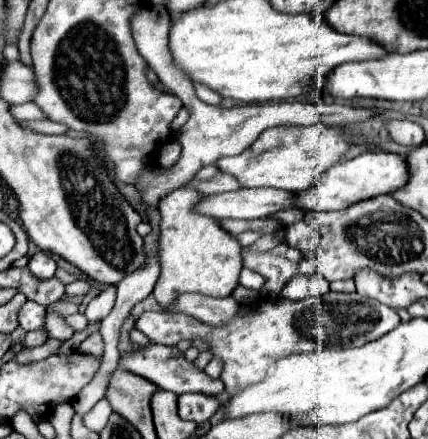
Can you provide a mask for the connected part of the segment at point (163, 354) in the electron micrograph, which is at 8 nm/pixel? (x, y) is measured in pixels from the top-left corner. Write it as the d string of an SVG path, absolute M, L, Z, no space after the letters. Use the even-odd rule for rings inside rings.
M150 344L144 346L142 350L132 352L130 356L120 360L120 366L126 368L132 374L138 374L150 382L154 382L162 390L170 390L174 394L184 394L184 392L204 392L204 394L224 394L224 384L222 380L212 380L206 376L202 370L194 366L194 362L186 360L186 356L176 348L176 346L160 346L160 344Z

